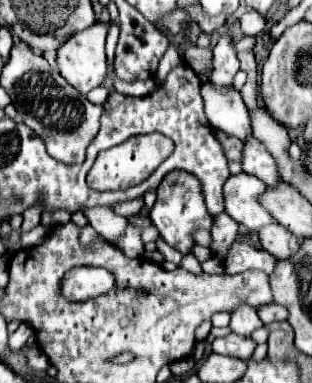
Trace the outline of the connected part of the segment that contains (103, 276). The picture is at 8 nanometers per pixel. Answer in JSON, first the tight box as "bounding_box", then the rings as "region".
{"bounding_box":[60,268,112,302],"region":[[[72,268],[60,282],[60,294],[70,302],[84,302],[108,292],[112,284],[112,274],[104,268]]]}

